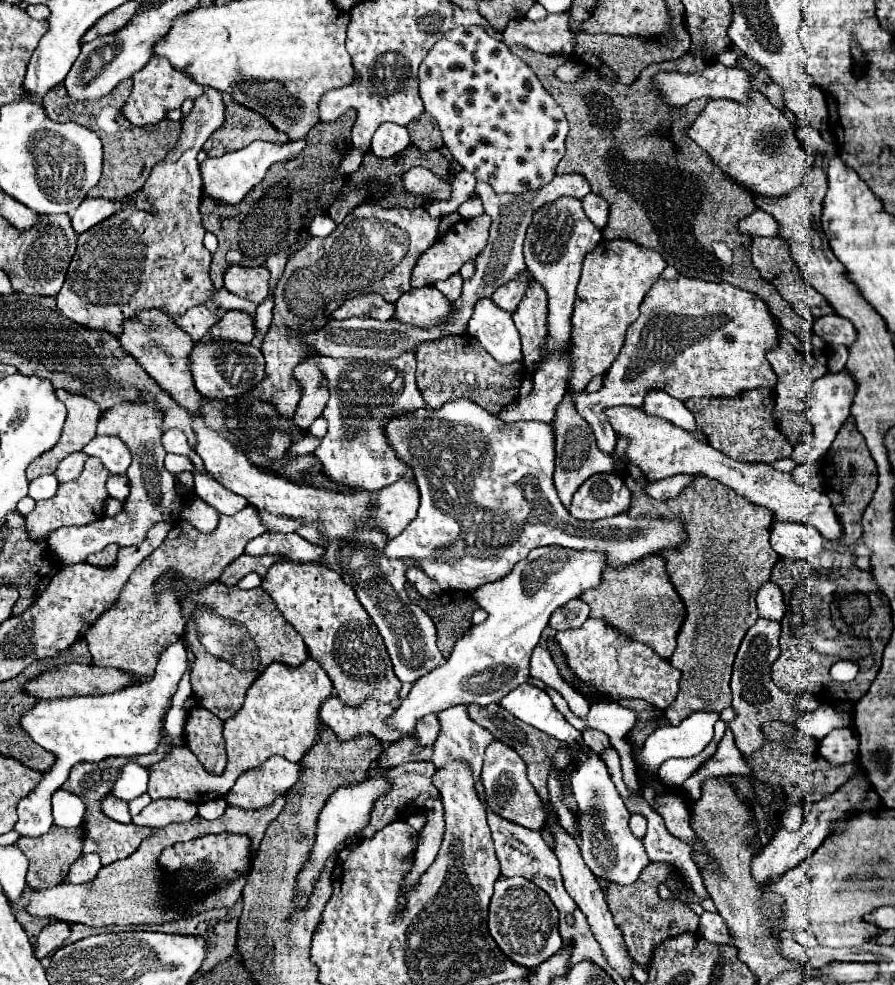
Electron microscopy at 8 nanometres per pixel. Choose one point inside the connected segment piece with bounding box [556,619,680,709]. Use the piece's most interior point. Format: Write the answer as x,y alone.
616,665

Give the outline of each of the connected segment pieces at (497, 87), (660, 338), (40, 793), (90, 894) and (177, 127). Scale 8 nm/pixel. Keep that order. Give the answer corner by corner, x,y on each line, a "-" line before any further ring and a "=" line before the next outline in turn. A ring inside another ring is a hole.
476,25
450,29
424,57
418,71
418,81
424,107
436,119
444,145
450,149
452,157
478,181
492,185
492,189
498,193
536,191
540,185
552,181
556,165
564,157
568,121
532,67
514,55
504,41
494,39
=
680,275
674,281
658,279
640,305
640,317
626,331
624,347
618,359
608,369
608,373
604,375
604,387
596,393
572,391
570,397
574,401
576,411
584,415
584,419
590,423
600,451
612,453
616,445
616,433
610,427
610,423
604,419
602,413
604,407
617,405
640,407
646,395
644,391
648,389
664,389
676,399
710,397
710,395
714,397
716,393
722,397
730,397
742,389
774,391
778,377
770,367
770,363
766,361
766,349
776,343
778,343
778,335
776,335
774,319
766,303
758,295
728,283
708,283
700,279
688,279
684,275
=
176,641
162,653
156,673
140,685
126,687
124,691
116,691
112,695
50,699
36,703
36,707
20,719
20,725
40,747
56,753
56,763
52,765
52,771
44,773
36,791
18,803
18,823
14,825
14,831
24,837
40,837
52,827
52,793
68,779
68,771
74,763
102,761
118,755
138,757
154,753
162,743
164,717
186,669
188,657
184,645
=
280,795
276,799
276,803
272,803
272,807
266,807
264,811
246,811
246,809
240,809
240,807
228,807
224,811
224,815
220,819
214,819
214,821
206,821
204,817
196,815
188,823
172,823
164,829
152,829
152,835
142,841
142,845
138,847
138,851
134,855
130,855
128,859
120,859
112,865
102,867
96,879
92,879
84,885
60,883
56,887
44,889
44,891
32,891
26,911
30,911
32,915
38,915
38,917
56,917
56,919
62,919
62,921
68,921
68,923
82,923
82,925
100,929
100,927
108,927
108,925
170,923
170,921
200,915
200,913
210,911
210,909
232,907
242,897
242,889
248,883
252,863
244,873
240,873
236,879
232,879
224,887
220,885
218,889
200,897
198,901
192,901
192,903
172,911
172,905
176,905
176,899
172,897
172,887
170,887
170,881
168,881
168,873
158,865
160,853
166,847
170,847
174,843
180,843
180,841
190,841
190,839
196,839
196,837
204,837
208,833
234,831
234,833
242,833
250,839
250,857
254,859
256,851
260,849
260,841
264,837
264,831
268,829
268,823
278,817
278,813
284,809
284,805
286,805
286,795
=
126,79
124,83
120,83
120,87
116,87
116,91
112,91
112,95
106,95
100,101
72,103
72,99
66,97
62,83
44,97
46,113
52,121
62,121
62,123
76,121
78,125
92,129
104,145
104,173
102,173
102,179
98,181
98,185
88,193
88,197
124,199
124,197
130,197
132,193
140,191
140,187
144,185
152,167
168,155
168,151
176,145
176,139
180,137
182,121
164,119
160,123
144,125
144,127
132,125
124,117
124,111
122,111
130,93
132,93
132,79

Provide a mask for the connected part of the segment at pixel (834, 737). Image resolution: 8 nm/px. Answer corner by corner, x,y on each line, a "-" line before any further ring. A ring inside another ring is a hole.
834,729
818,743
818,753
830,765
844,765
848,761
854,761
858,757
856,733
850,729

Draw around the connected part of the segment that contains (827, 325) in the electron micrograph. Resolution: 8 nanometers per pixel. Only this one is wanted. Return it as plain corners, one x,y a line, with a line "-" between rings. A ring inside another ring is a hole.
824,315
814,319
814,333
828,345
850,345
856,339
854,325
840,315

